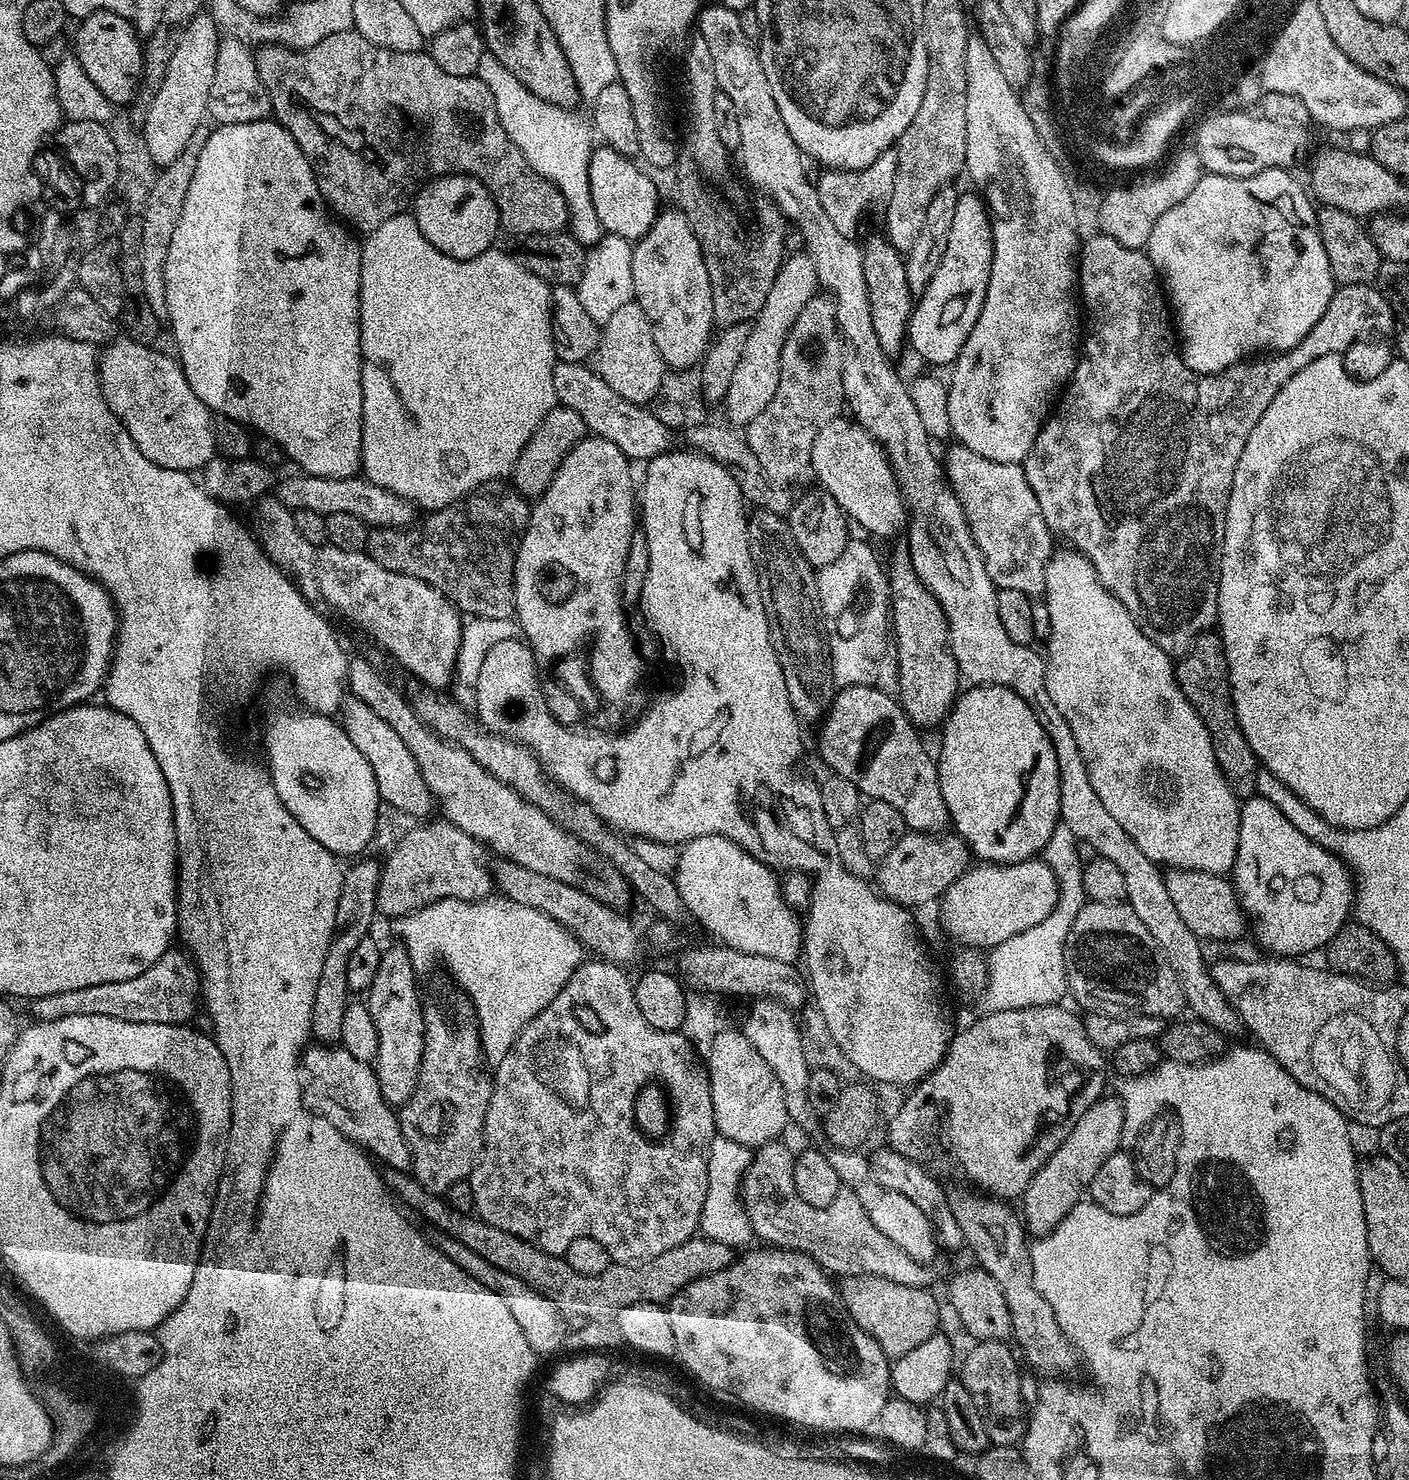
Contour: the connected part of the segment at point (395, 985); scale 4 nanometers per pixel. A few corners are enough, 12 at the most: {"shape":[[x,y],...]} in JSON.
{"shape":[[403,943],[368,987],[382,1098],[414,1094],[424,1006]]}

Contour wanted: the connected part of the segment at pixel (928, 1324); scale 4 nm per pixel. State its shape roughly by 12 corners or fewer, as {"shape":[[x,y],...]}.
{"shape":[[845,1276],[840,1301],[889,1358],[940,1328],[928,1288]]}

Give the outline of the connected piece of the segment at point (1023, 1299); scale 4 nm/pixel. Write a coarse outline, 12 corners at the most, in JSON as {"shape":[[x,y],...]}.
{"shape":[[948,1192],[975,1263],[998,1282],[1011,1339],[1036,1372],[1078,1353],[1036,1289],[1011,1203]]}

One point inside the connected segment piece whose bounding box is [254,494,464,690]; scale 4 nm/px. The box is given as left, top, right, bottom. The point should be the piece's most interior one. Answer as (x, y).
(413, 621)

